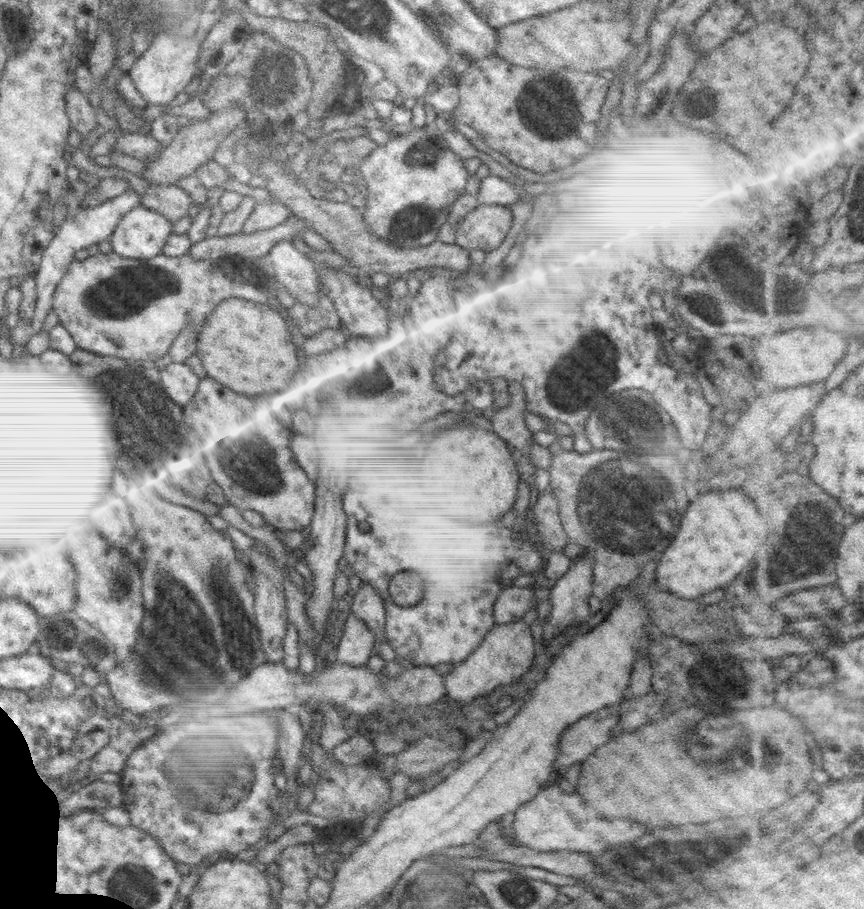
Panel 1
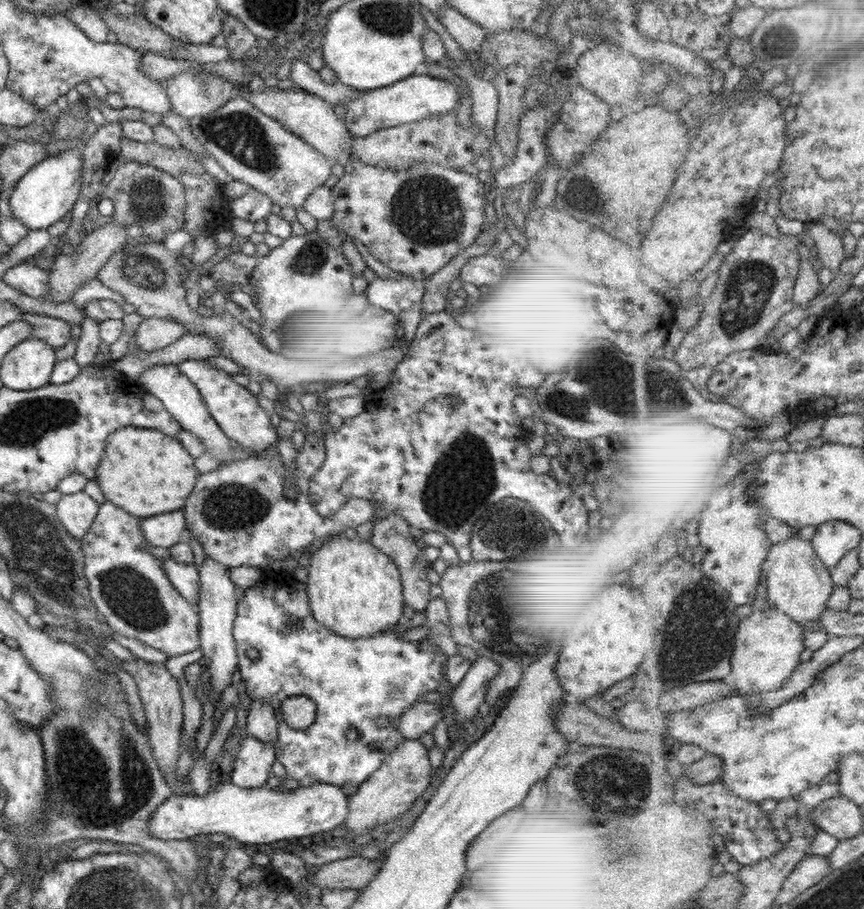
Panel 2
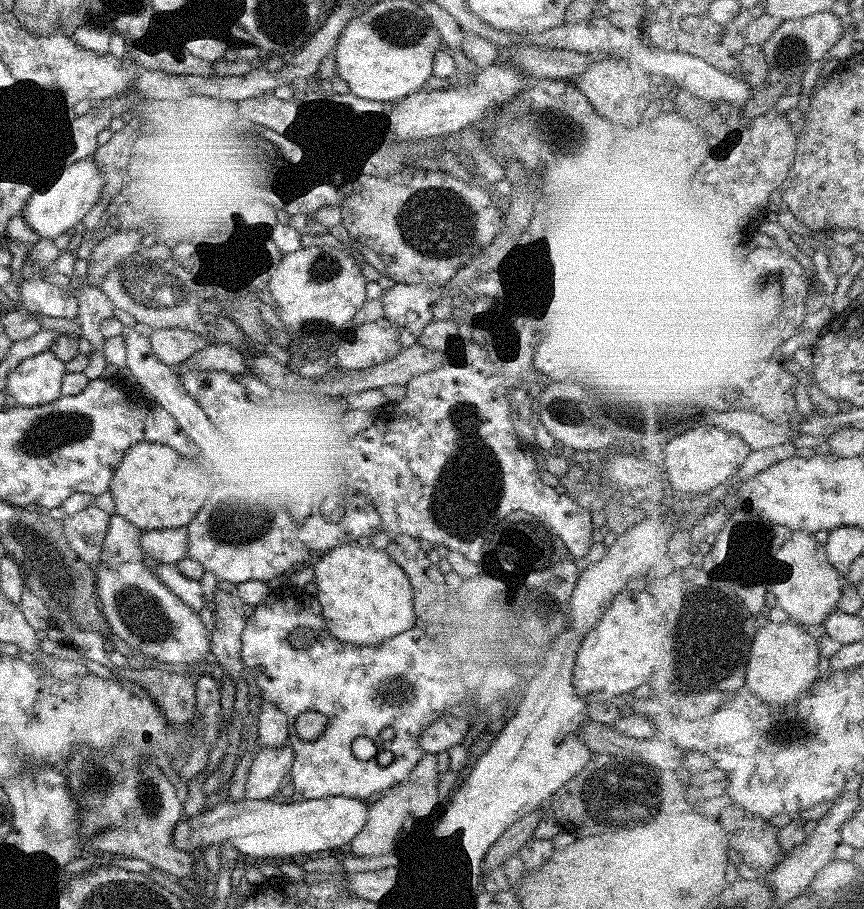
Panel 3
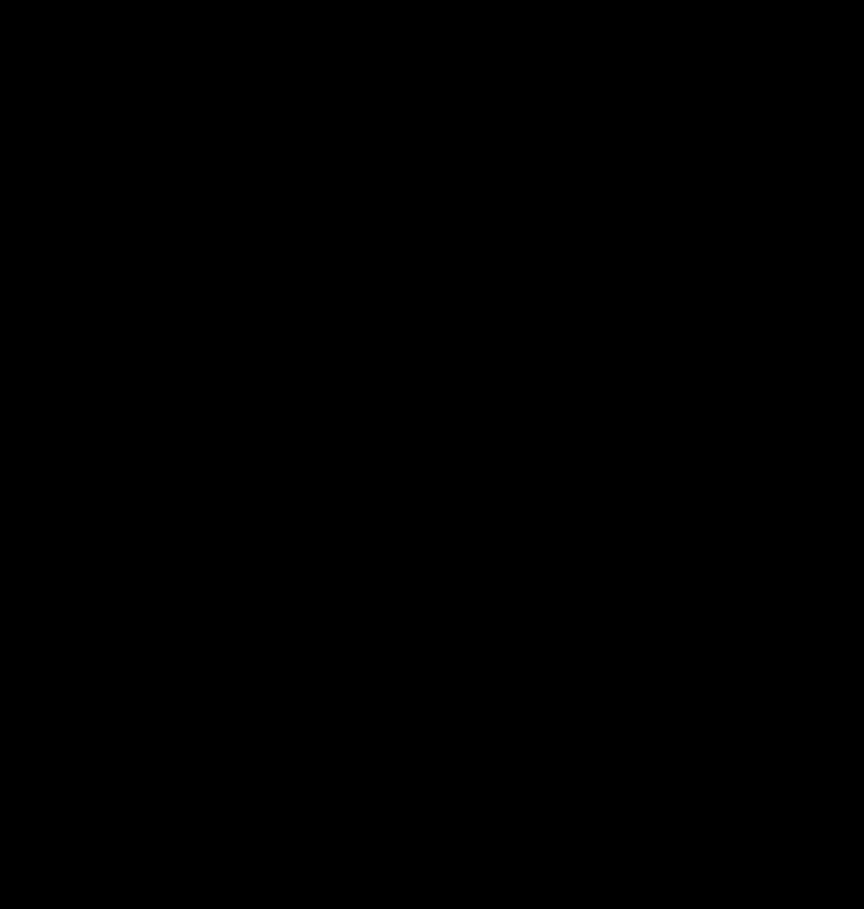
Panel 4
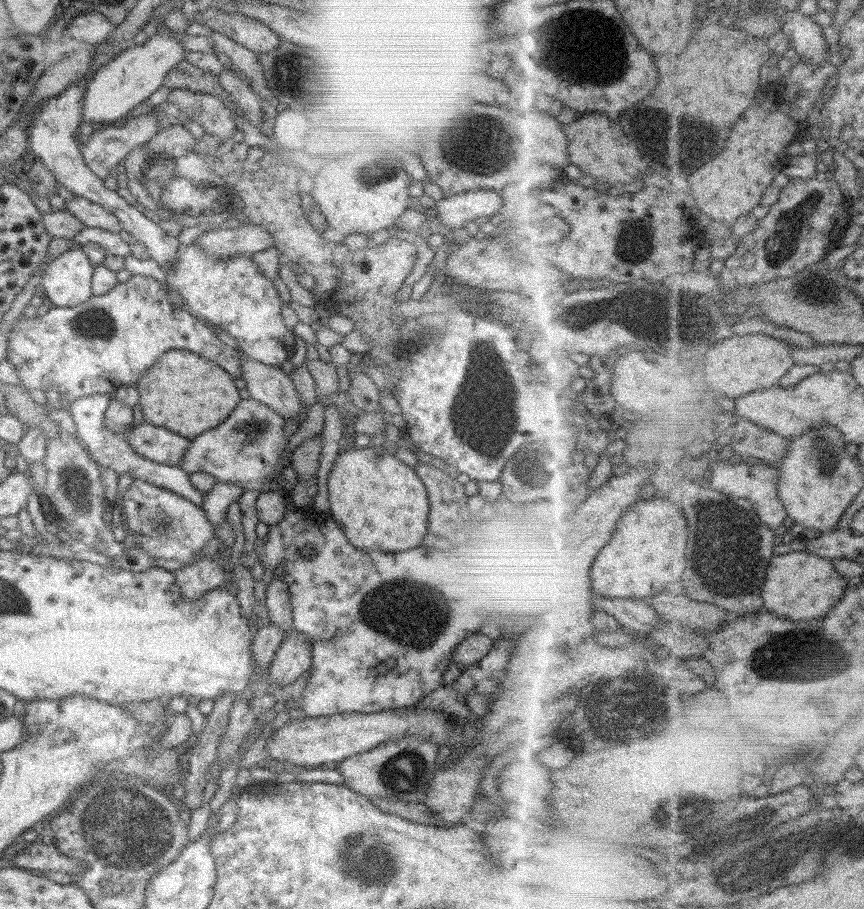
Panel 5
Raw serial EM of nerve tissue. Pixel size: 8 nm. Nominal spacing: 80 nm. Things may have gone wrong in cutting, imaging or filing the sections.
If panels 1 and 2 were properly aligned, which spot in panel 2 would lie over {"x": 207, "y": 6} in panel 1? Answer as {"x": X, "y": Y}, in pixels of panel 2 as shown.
{"x": 77, "y": 134}

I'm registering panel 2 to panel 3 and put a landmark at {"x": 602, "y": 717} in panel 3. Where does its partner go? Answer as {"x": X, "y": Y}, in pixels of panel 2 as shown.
{"x": 592, "y": 706}

